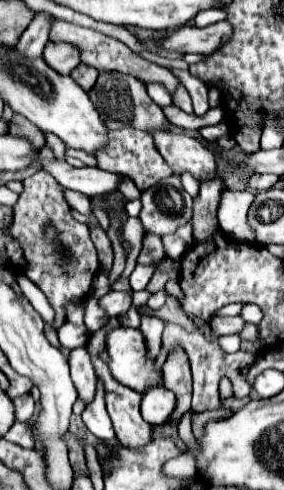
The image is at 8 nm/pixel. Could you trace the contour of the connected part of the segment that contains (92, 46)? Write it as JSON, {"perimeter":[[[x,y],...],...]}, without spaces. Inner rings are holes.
{"perimeter":[[[53,20],[53,28],[51,28],[51,42],[69,42],[69,44],[75,44],[79,50],[81,50],[81,60],[83,64],[87,66],[93,66],[97,68],[99,72],[121,72],[121,74],[131,74],[135,76],[137,80],[141,80],[143,84],[149,84],[149,82],[157,82],[157,84],[163,84],[171,94],[177,90],[179,86],[179,80],[163,66],[157,66],[153,62],[147,62],[143,60],[139,54],[135,54],[129,46],[125,46],[123,42],[115,40],[115,38],[109,38],[101,32],[95,32],[95,30],[87,30],[87,28],[81,28],[81,26],[75,26],[75,24],[69,24],[69,22],[63,22],[63,20]]]}

